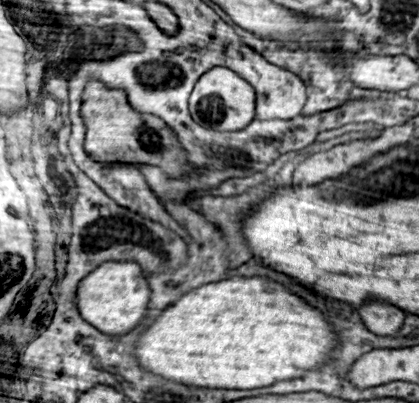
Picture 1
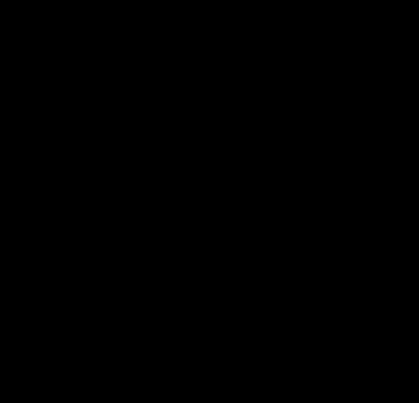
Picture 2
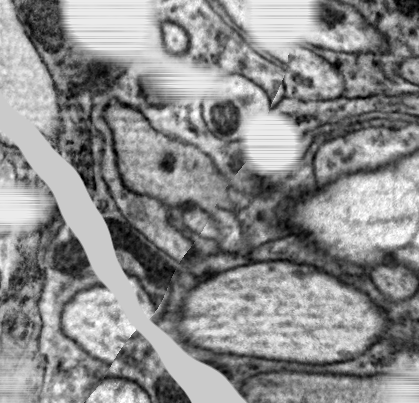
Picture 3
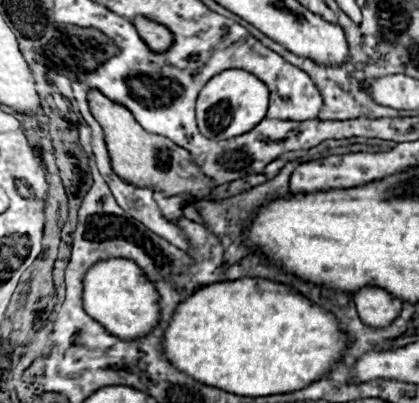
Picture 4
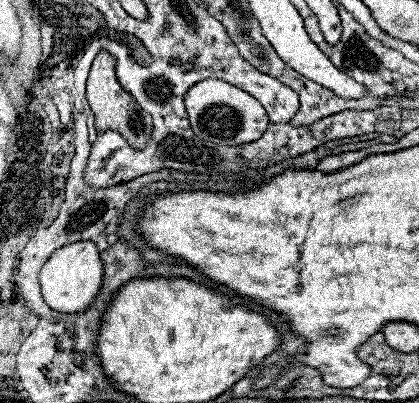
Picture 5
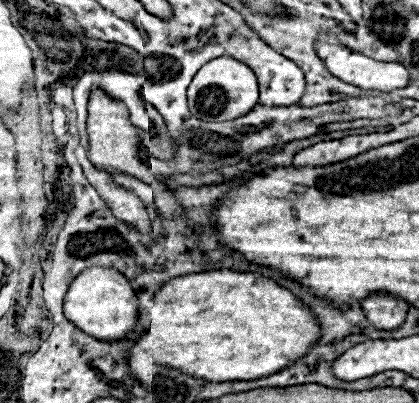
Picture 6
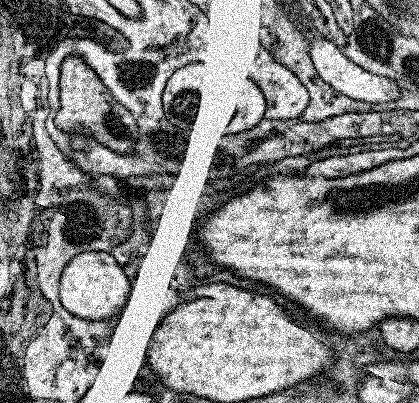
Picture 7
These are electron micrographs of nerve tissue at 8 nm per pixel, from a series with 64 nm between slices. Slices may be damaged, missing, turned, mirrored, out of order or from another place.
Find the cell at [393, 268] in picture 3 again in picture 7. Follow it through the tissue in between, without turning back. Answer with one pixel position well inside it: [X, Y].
[404, 335]

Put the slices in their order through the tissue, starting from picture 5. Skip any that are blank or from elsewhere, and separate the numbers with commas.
5, 7, 6, 1, 4, 3

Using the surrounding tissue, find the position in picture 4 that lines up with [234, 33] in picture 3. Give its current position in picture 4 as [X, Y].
[236, 28]

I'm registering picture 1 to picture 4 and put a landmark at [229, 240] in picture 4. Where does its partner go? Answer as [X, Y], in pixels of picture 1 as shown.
[243, 239]

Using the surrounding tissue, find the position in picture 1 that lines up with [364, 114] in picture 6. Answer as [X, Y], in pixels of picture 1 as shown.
[360, 116]

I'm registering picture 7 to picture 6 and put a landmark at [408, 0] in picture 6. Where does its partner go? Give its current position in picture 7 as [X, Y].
[400, 10]

